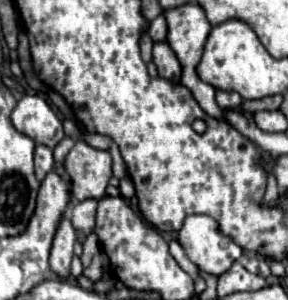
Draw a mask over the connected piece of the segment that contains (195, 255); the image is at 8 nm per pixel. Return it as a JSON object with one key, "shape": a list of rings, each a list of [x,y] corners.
{"shape":[[[190,215],[178,231],[178,243],[200,271],[214,277],[226,273],[242,255],[242,249],[232,239],[226,239],[208,215]]]}

